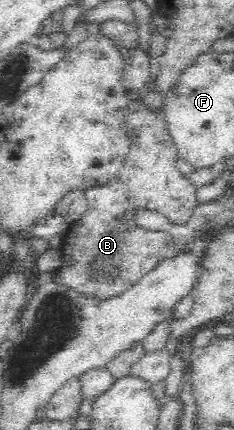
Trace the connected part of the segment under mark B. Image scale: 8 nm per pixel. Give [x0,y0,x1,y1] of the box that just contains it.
[60,100,198,300]

